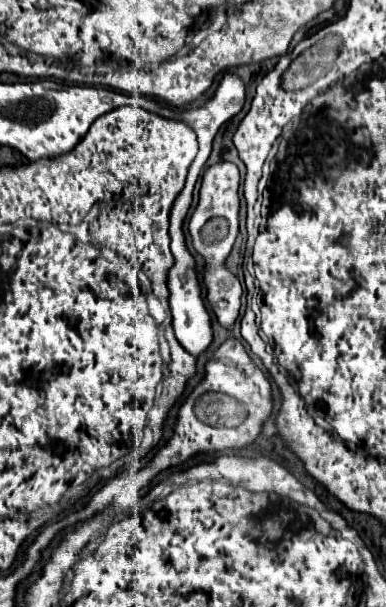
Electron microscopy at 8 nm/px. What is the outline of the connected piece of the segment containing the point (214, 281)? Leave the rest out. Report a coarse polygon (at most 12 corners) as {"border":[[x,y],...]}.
{"border":[[211,165],[189,219],[207,301],[223,327],[241,307],[225,267],[239,233],[239,169]]}

